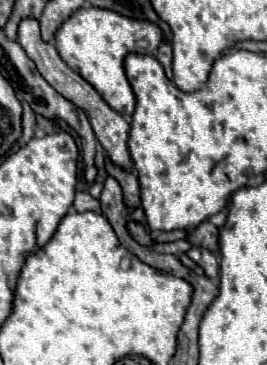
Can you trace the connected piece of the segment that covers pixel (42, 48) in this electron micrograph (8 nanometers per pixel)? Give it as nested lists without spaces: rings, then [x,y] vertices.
[[[22,18],[22,20],[20,20],[20,24],[18,24],[18,42],[20,42],[22,48],[26,50],[26,54],[36,62],[38,72],[46,78],[46,82],[48,82],[58,94],[62,94],[66,100],[70,100],[72,104],[76,104],[80,110],[86,112],[86,116],[88,116],[88,120],[90,120],[90,124],[92,124],[92,128],[94,128],[94,134],[96,134],[98,142],[102,144],[102,148],[106,150],[108,158],[110,158],[114,164],[118,164],[120,168],[132,170],[132,160],[130,160],[128,144],[126,144],[126,142],[128,142],[128,130],[130,130],[128,122],[126,122],[116,110],[112,110],[112,108],[102,100],[102,96],[100,96],[78,72],[74,72],[74,70],[70,70],[70,68],[66,66],[66,62],[58,56],[56,48],[54,48],[50,42],[44,42],[44,40],[42,40],[42,36],[40,36],[40,24],[38,24],[36,18]]]

